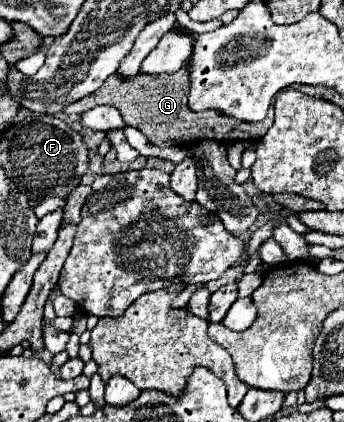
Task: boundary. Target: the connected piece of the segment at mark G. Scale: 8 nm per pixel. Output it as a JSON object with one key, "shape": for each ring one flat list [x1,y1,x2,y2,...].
{"shape":[[184,66,176,74,138,74,134,80,122,80,120,76,112,74,96,94,90,94,88,98,82,98,80,102,74,102,72,106,66,106,66,114,84,114,90,108,98,104,112,104,120,110,124,122,128,126,138,128,150,144,156,146,188,146,196,144,200,140,218,140,218,142,246,142,246,140,262,140,268,128,274,122,272,110,268,112,268,118,264,122,236,122,234,118,224,118,224,114,216,114,206,110,204,114,196,114,188,108,188,70]]}

